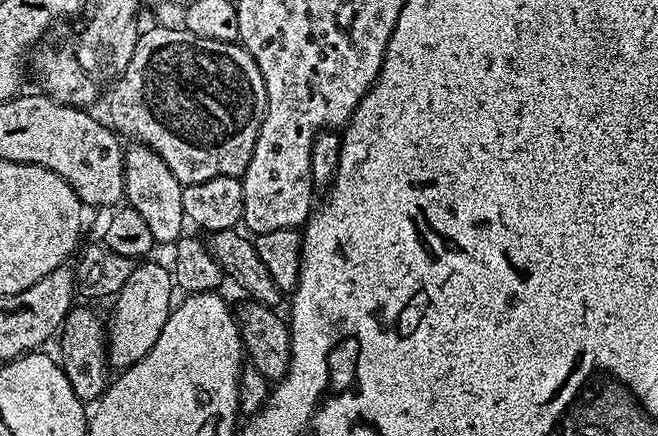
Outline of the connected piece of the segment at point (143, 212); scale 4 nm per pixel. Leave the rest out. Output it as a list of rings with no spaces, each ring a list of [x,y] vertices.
[[[131,143],[124,154],[124,197],[138,211],[155,243],[174,244],[183,235],[186,221],[182,210],[183,185],[170,173],[166,162],[144,144]]]

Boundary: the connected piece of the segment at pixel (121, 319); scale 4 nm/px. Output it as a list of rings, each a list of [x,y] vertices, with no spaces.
[[[150,261],[137,263],[134,273],[130,274],[125,286],[113,301],[112,316],[108,318],[106,328],[106,343],[109,365],[116,370],[137,364],[153,349],[174,304],[174,276],[171,269]]]

